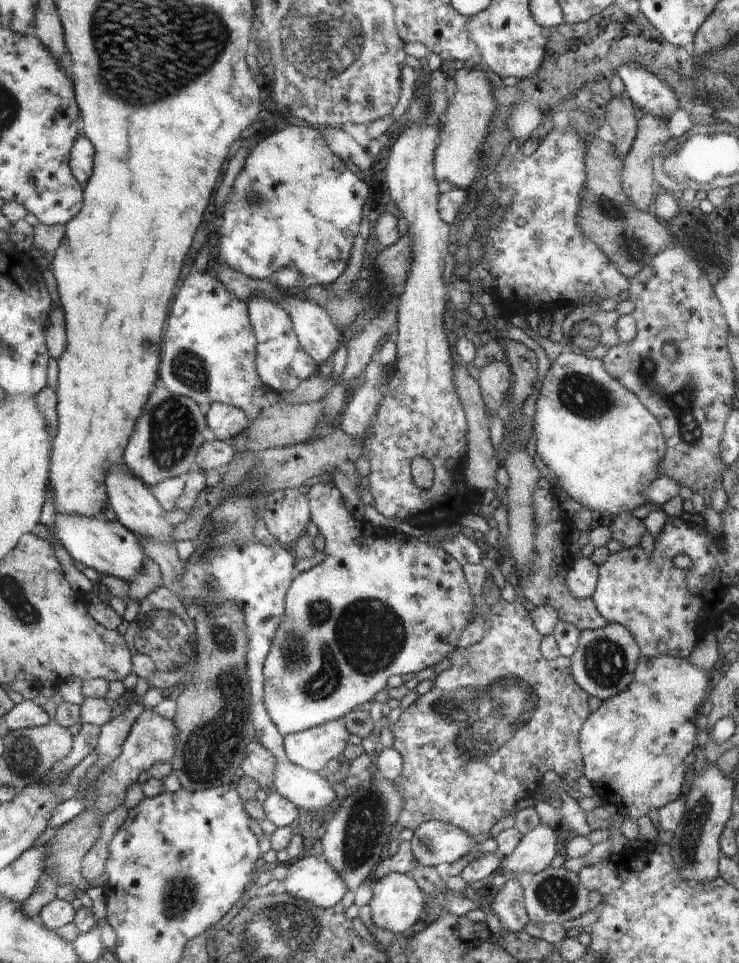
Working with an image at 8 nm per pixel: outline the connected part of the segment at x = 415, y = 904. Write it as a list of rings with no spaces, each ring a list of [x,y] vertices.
[[[392,873],[372,882],[370,910],[373,924],[398,934],[414,926],[424,908],[418,884],[406,874]]]

